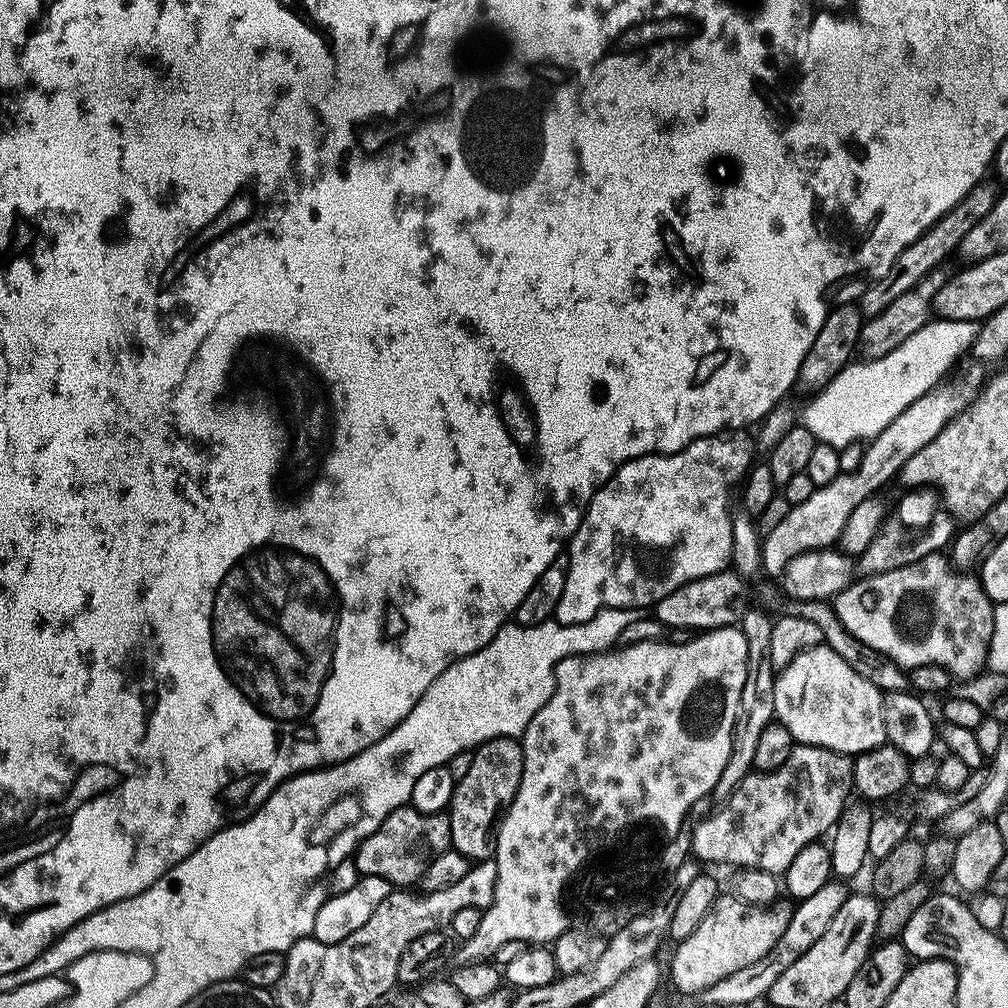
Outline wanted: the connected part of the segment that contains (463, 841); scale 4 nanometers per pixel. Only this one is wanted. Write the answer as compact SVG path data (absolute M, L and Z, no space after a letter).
M495 736L472 752L468 773L456 781L452 803L446 811L450 818L452 848L468 857L469 861L493 859L496 835L508 807L518 794L524 769L524 745L514 736Z

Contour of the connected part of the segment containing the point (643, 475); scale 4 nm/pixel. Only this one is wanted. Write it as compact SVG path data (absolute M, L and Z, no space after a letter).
M736 430L731 434L717 434L715 436L704 436L696 440L690 446L686 446L681 452L670 452L667 454L653 454L651 456L639 456L636 460L626 462L609 480L597 488L590 498L588 507L584 509L584 516L580 520L578 530L572 535L572 539L566 548L568 558L568 573L566 574L566 590L562 590L562 599L556 607L555 621L557 624L581 624L594 614L598 614L604 608L634 608L643 610L651 609L666 594L678 590L678 586L688 584L703 576L712 576L716 572L723 572L729 567L731 561L731 538L732 519L728 514L728 491L732 484L739 485L744 477L748 475L748 469L754 463L754 440L744 430Z

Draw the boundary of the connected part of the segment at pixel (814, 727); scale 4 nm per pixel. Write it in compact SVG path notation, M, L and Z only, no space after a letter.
M819 644L816 648L811 648L802 654L798 654L798 658L794 658L794 662L790 662L790 666L779 669L778 675L775 677L775 682L775 719L779 721L779 723L784 724L786 726L786 730L790 730L792 739L797 745L809 744L815 748L829 748L832 752L859 754L861 752L869 752L870 750L879 748L881 744L887 741L888 735L886 734L886 722L882 722L882 706L884 705L884 697L880 689L875 688L870 682L866 682L866 678L862 678L862 674L858 674L858 670L854 670L854 666L850 666L850 662L846 662L846 658L838 658L838 654L834 654L834 650L830 650L827 644Z

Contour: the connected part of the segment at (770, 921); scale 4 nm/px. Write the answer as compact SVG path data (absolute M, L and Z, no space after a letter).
M731 894L717 896L706 918L698 922L698 930L694 930L690 938L675 945L672 978L670 977L672 988L677 993L685 992L688 996L694 995L695 992L704 994L708 988L714 987L724 978L730 978L738 970L763 959L782 938L783 931L791 921L793 909L793 905L784 898L777 899L774 904L761 906L742 902Z

